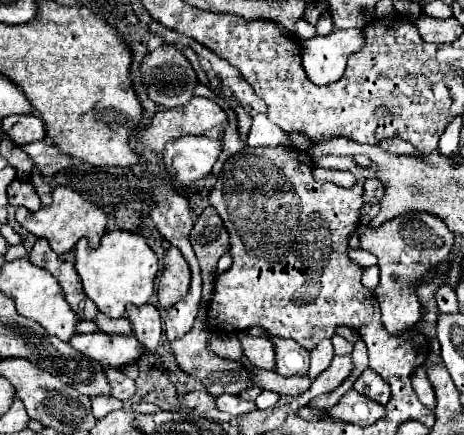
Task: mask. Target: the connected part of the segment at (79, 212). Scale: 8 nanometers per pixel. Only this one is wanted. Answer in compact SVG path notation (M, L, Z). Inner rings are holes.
M58 185L54 189L52 197L54 197L54 201L48 207L40 207L36 213L30 213L28 209L18 207L16 209L16 221L26 231L34 233L36 237L46 237L56 253L70 251L78 243L78 239L82 239L82 237L88 237L90 245L98 247L102 235L106 233L106 221L108 221L106 213L100 207L86 201L78 191L74 191L74 189L66 187L66 185Z

